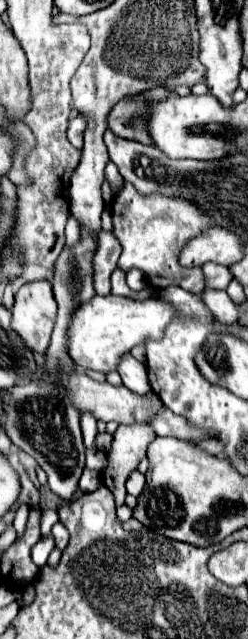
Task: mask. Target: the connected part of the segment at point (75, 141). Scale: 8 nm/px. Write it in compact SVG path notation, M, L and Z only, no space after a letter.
M82 117L72 119L68 129L68 139L76 149L82 149L82 131L84 131L84 119Z

